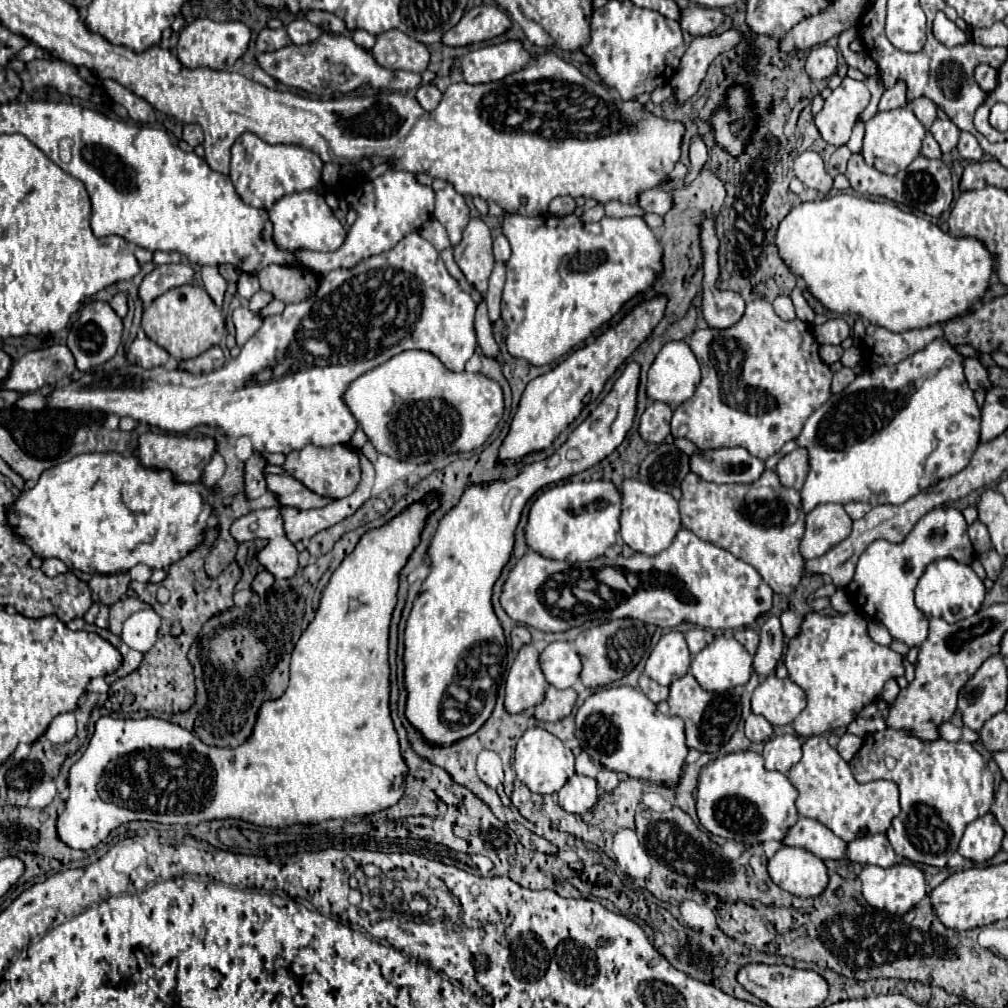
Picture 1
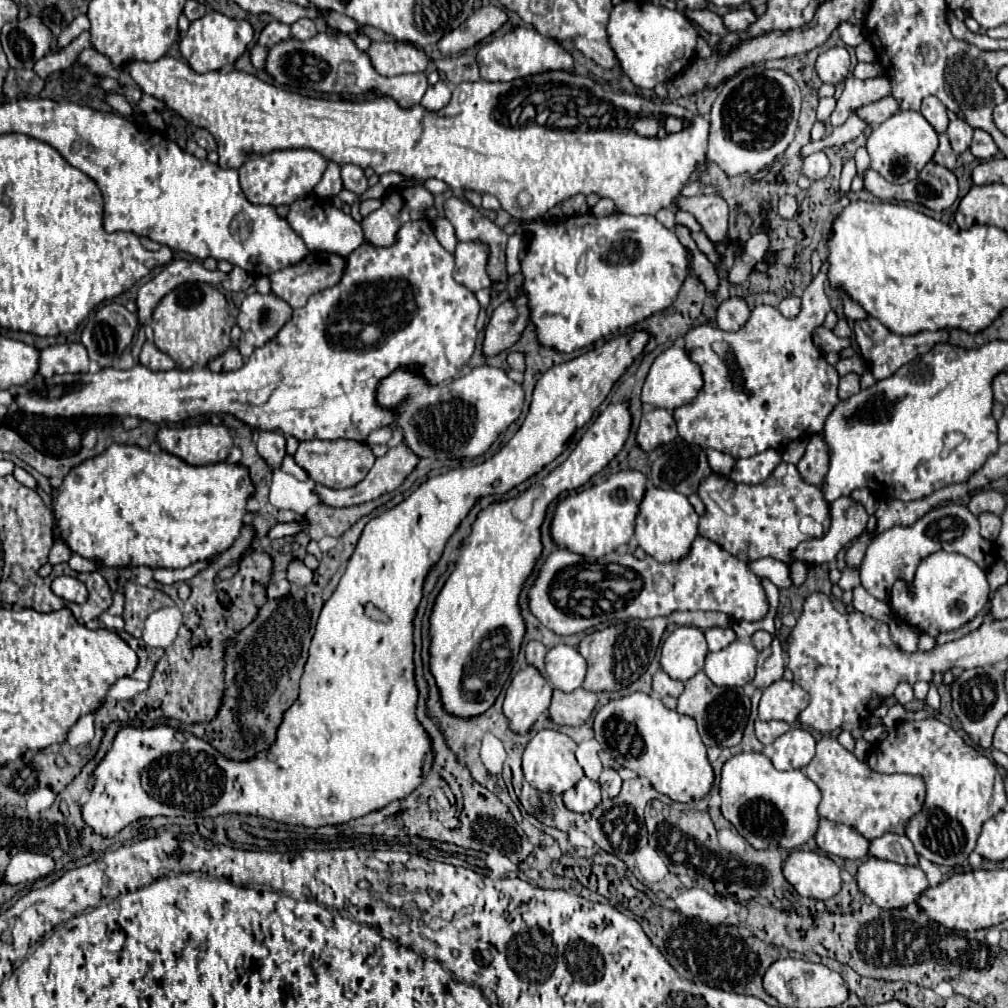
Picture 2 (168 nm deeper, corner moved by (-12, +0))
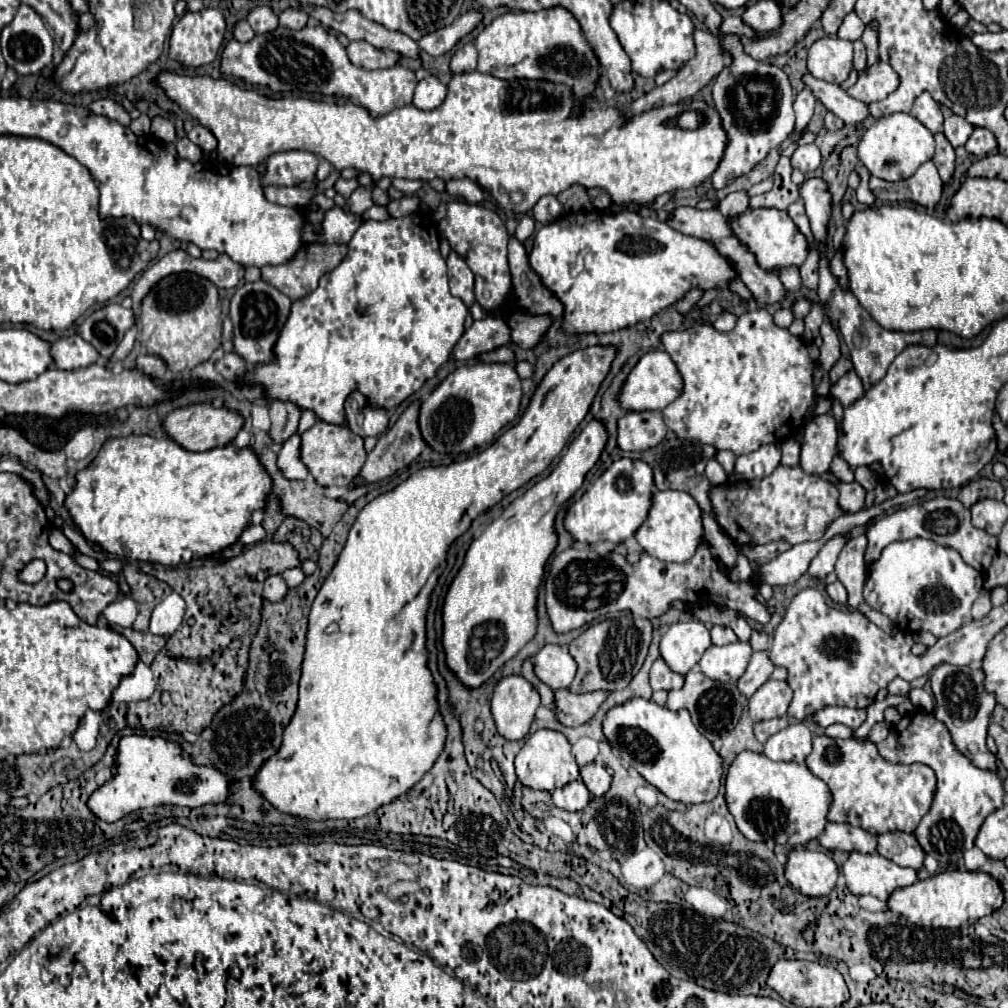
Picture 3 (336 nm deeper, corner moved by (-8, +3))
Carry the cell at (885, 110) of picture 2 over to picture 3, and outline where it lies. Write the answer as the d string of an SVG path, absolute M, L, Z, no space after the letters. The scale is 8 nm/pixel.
M809 74L803 76L803 82L807 88L813 90L817 100L821 100L825 104L825 108L829 112L833 112L835 116L839 116L845 124L861 124L867 118L871 118L869 106L851 98L839 84L829 84L829 82L817 80Z

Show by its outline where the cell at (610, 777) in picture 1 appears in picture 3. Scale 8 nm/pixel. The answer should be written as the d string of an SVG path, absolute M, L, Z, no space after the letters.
M589 764L581 768L581 778L593 796L603 796L611 786L611 774L603 764Z

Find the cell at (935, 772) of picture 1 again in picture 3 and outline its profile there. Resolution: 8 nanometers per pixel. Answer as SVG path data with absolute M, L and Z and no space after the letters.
M911 712L905 714L899 724L895 724L889 736L877 744L881 758L893 764L927 764L937 776L937 788L933 794L933 804L929 812L921 818L913 836L937 862L957 862L963 858L963 852L969 850L975 842L975 836L987 814L1003 806L1003 784L999 776L991 770L977 768L967 756L963 756L947 732L945 724L929 712Z

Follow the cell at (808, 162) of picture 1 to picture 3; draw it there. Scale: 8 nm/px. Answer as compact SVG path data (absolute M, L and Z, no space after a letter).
M805 144L795 150L791 156L791 166L801 170L803 174L811 174L821 166L821 152L815 144Z

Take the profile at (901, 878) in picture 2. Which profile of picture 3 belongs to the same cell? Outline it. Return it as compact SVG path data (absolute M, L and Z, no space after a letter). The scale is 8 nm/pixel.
M851 852L849 860L843 864L843 876L855 896L871 894L879 900L887 900L895 888L911 886L917 880L913 868L901 868L879 854L861 852Z

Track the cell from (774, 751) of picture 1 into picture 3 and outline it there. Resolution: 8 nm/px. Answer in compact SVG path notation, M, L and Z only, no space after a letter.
M803 722L789 724L785 730L773 734L765 742L765 756L775 762L797 762L803 764L811 754L813 734Z

